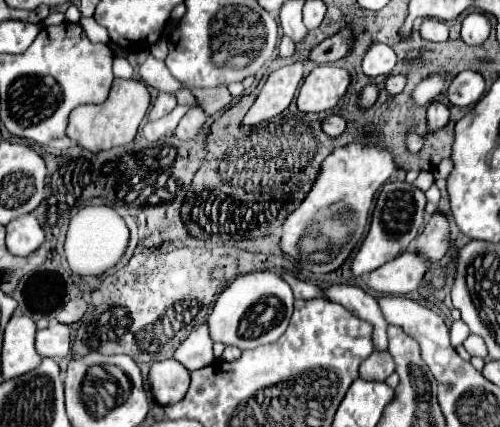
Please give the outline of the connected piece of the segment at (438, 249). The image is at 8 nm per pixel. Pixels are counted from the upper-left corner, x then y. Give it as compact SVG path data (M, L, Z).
M439 209L427 221L423 233L419 235L419 239L415 243L415 251L419 255L425 255L429 259L429 263L439 261L445 255L445 251L447 251L449 239L451 239L449 217L447 217L447 213L443 209Z

